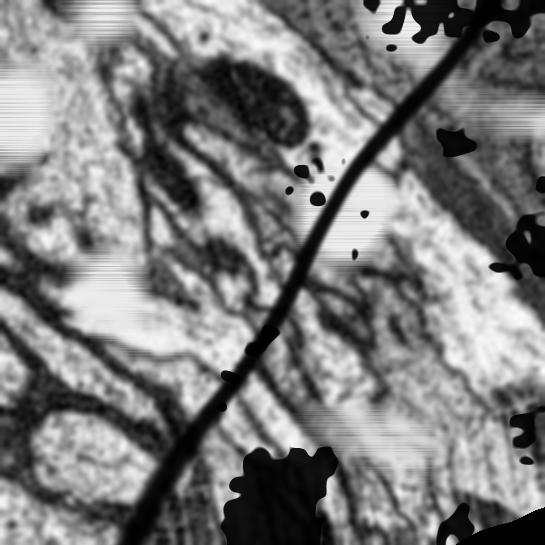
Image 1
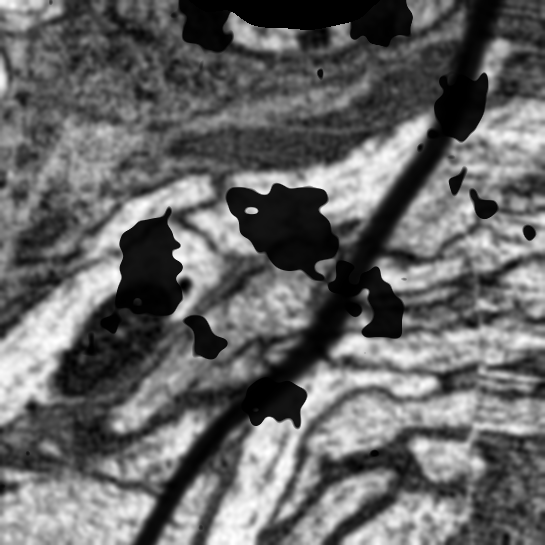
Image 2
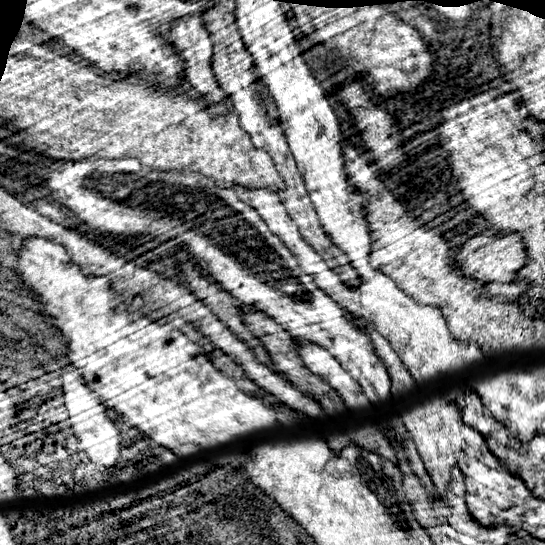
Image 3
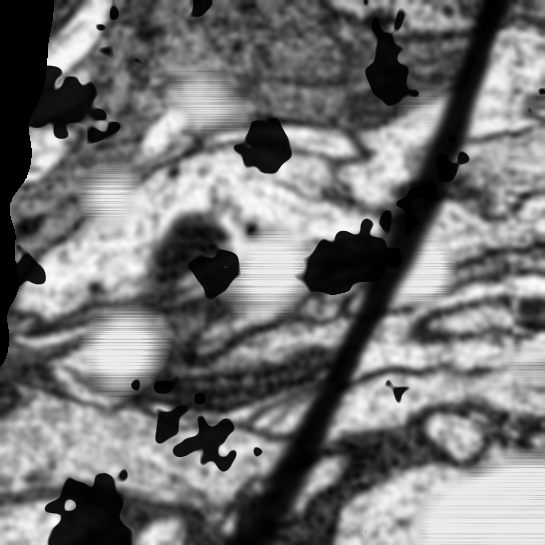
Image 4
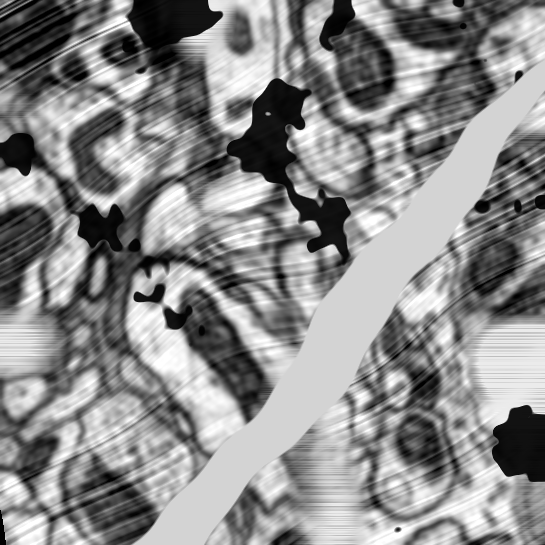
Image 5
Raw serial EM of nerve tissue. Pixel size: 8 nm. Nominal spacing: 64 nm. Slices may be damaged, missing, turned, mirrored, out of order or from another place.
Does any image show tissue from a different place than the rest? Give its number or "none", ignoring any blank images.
5

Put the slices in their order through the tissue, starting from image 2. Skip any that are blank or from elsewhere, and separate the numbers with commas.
2, 1, 4, 3

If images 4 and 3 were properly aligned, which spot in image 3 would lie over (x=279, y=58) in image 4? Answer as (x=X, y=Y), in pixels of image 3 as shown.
(x=149, y=501)

